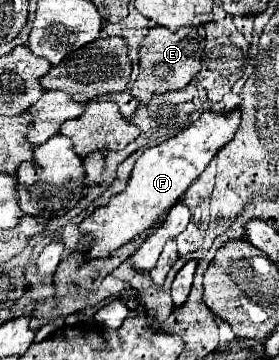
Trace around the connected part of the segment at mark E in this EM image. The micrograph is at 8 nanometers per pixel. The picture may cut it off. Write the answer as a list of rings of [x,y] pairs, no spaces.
[[[158,26],[148,30],[148,36],[144,38],[140,50],[140,74],[130,94],[140,104],[146,106],[154,94],[166,94],[186,88],[192,82],[192,78],[200,72],[202,52],[204,52],[204,38],[198,34],[196,28],[180,28],[178,32],[170,32]]]

